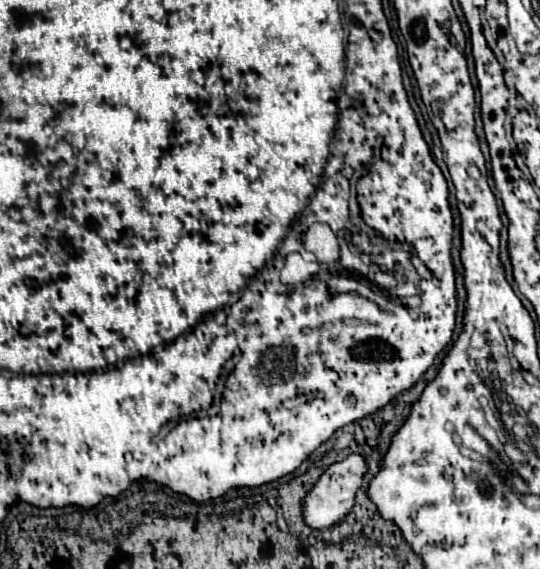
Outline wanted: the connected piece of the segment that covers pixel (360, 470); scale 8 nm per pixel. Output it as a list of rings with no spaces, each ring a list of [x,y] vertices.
[[[348,455],[344,461],[330,465],[328,471],[314,485],[314,491],[308,492],[303,499],[305,523],[308,523],[310,528],[321,531],[334,527],[334,525],[340,525],[356,505],[356,495],[358,495],[358,489],[362,487],[362,479],[366,471],[368,471],[368,463],[364,461],[362,455]]]

